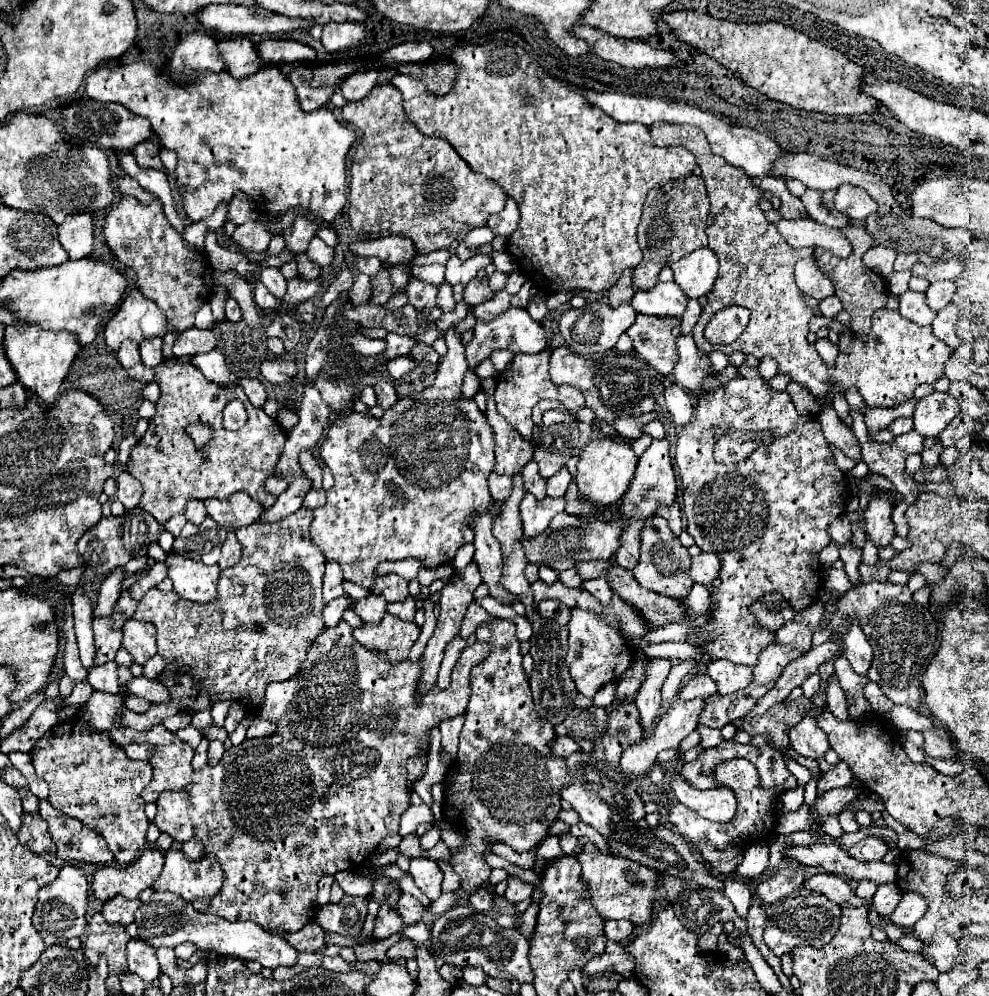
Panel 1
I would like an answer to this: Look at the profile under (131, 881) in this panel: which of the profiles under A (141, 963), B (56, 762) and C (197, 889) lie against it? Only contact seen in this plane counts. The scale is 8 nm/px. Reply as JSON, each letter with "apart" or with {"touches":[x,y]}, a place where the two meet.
{"A":"apart","B":{"touches":[131,862]},"C":{"touches":[160,871]}}

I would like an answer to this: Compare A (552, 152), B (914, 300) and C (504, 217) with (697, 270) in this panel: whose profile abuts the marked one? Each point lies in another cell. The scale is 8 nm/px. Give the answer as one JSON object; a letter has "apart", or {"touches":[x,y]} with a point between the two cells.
{"A":"apart","B":"apart","C":"apart"}

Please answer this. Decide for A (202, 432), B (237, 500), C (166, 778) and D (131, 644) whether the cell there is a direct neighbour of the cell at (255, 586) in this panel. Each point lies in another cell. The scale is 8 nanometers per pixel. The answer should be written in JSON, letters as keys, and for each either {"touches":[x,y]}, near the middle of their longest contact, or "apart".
{"A":"apart","B":{"touches":[246,525]},"C":{"touches":[153,726]},"D":{"touches":[153,625]}}

